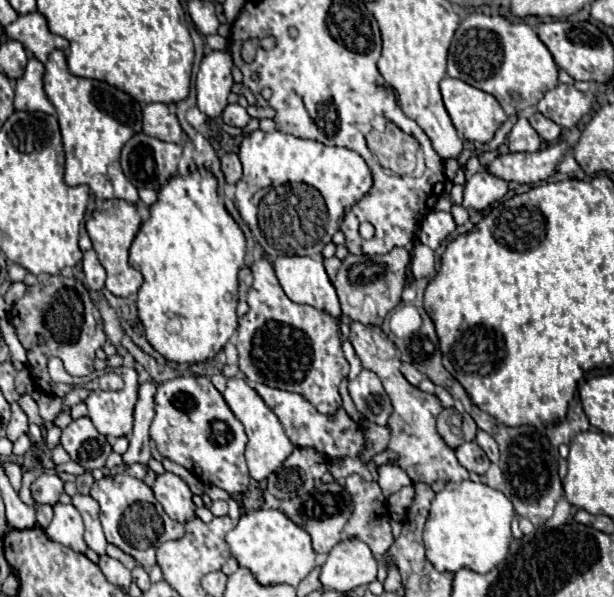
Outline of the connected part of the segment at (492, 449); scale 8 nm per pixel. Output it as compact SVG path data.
M478 430L476 442L478 442L478 446L486 452L486 456L490 458L490 462L494 462L494 464L496 464L496 462L500 460L500 454L498 454L498 444L496 444L496 440L494 440L488 432Z

